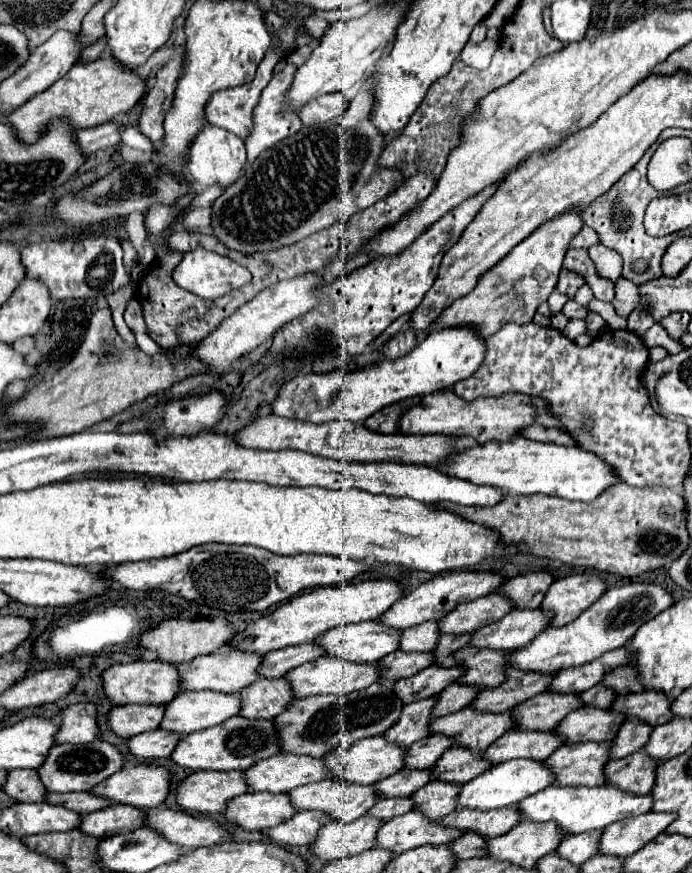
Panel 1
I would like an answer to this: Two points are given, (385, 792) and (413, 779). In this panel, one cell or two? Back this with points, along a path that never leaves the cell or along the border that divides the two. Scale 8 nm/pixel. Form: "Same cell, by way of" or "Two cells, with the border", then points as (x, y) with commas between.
Same cell, by way of (391, 791)

